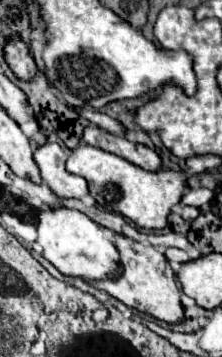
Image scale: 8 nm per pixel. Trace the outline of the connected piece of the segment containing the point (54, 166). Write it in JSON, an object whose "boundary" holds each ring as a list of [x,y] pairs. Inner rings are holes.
{"boundary":[[[43,144],[41,148],[35,148],[33,160],[41,170],[41,180],[59,198],[83,198],[85,194],[89,194],[85,178],[69,174],[65,170],[67,154],[59,144]]]}

